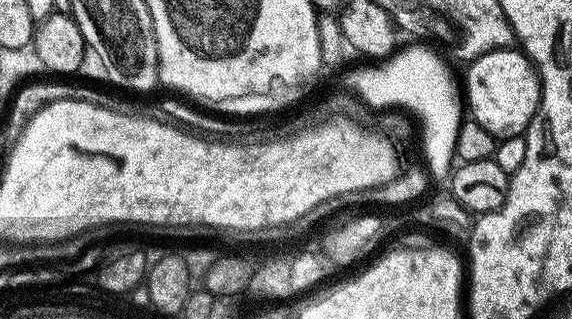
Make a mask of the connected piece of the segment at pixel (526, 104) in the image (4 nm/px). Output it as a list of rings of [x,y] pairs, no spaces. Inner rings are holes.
[[[516,48],[489,49],[476,56],[468,66],[468,75],[462,78],[467,113],[497,140],[521,137],[541,105],[540,76],[535,66]]]

